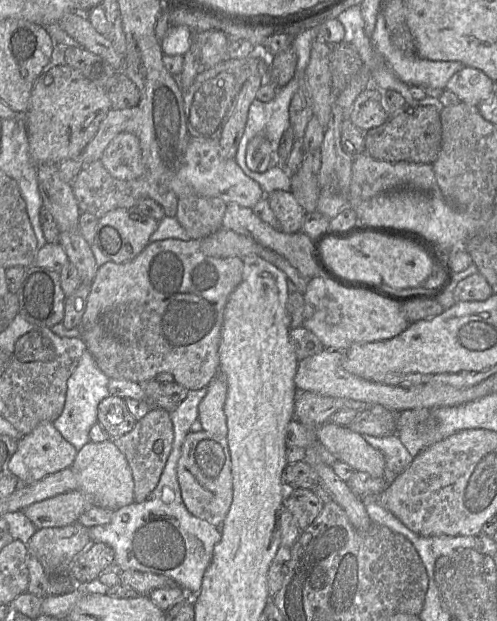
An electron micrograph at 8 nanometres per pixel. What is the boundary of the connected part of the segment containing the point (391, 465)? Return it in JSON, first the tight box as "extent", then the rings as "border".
{"extent":[362,434,414,485],"border":[[[396,434],[385,437],[374,437],[370,435],[364,435],[362,437],[370,446],[381,452],[384,456],[385,478],[388,479],[388,485],[393,482],[394,475],[404,472],[414,459]]]}

